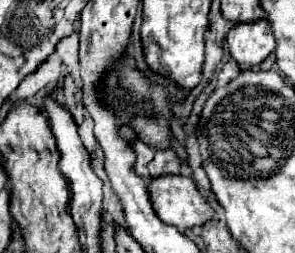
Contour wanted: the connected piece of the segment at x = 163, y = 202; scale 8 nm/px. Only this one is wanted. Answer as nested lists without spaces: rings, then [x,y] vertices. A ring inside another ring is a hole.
[[[159,176],[149,184],[157,216],[181,232],[213,220],[213,208],[191,176]]]

